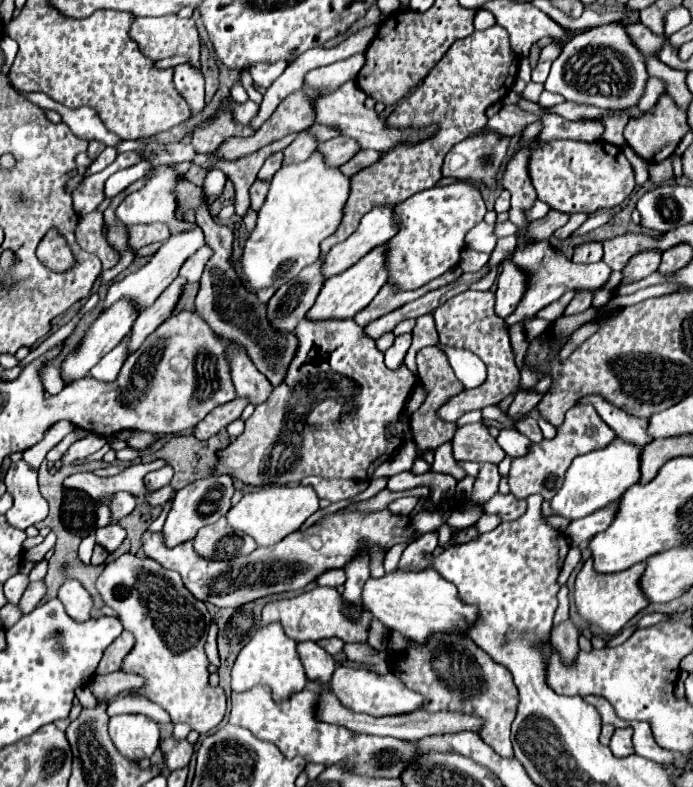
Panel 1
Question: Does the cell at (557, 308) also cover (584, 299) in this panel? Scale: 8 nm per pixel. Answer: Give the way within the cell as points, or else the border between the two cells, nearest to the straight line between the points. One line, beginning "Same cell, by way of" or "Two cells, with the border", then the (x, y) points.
Two cells, with the border (564, 315), (565, 309), (568, 307), (568, 304), (570, 304), (570, 302), (576, 297), (576, 294), (578, 294), (578, 290)

